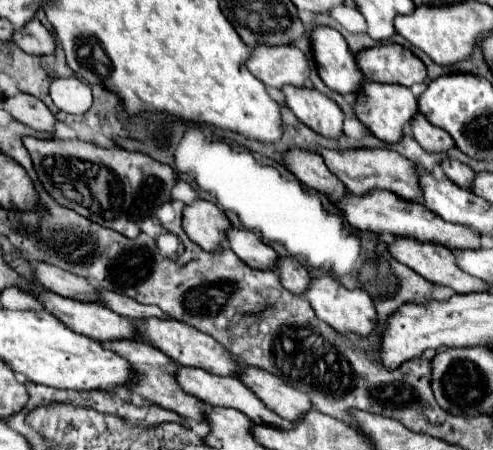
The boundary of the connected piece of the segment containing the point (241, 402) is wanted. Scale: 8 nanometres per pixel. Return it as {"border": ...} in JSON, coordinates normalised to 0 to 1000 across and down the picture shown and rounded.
{"border":[[[363,818],[359,822],[359,849],[363,858],[400,880],[404,889],[412,889],[416,898],[428,898],[428,902],[448,902],[448,907],[477,907],[485,916],[493,916],[497,924],[505,924],[517,942],[550,942],[558,951],[590,951],[590,938],[586,933],[574,933],[566,920],[550,916],[505,862],[493,862],[493,853],[485,853],[485,844],[477,844],[477,836],[440,836],[440,831],[428,831],[428,827],[416,827],[416,822],[404,822],[404,818]]]}

